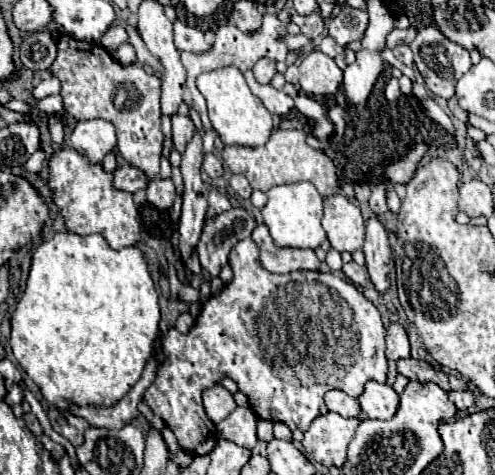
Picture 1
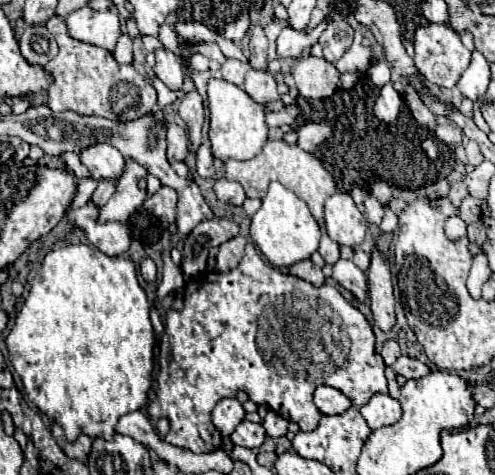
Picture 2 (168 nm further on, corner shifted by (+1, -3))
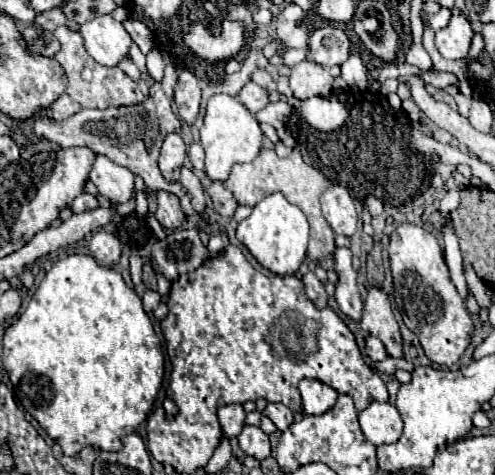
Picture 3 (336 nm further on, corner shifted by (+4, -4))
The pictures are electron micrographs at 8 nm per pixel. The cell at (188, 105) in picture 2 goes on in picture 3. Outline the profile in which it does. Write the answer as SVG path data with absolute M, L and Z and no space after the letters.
M181 69L179 81L175 85L175 105L179 117L187 125L195 123L199 115L199 101L201 101L201 89L197 87L197 77L191 71Z

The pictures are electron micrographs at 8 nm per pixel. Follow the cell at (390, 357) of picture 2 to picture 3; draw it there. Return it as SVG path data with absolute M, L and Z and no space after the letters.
M367 337L365 351L367 351L367 355L369 355L369 359L371 359L371 361L383 361L383 359L387 357L385 345L383 345L377 337Z

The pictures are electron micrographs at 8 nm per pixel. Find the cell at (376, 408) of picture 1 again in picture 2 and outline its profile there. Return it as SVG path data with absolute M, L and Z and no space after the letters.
M374 394L366 406L360 408L366 424L370 430L378 430L382 426L390 426L400 420L402 408L398 400L390 398L388 394Z

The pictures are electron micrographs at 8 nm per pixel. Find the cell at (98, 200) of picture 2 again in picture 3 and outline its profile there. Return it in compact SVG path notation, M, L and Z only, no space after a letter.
M81 193L79 197L75 197L75 201L71 203L71 209L73 213L81 213L81 211L87 211L87 209L97 209L99 207L99 201L95 195L91 193Z

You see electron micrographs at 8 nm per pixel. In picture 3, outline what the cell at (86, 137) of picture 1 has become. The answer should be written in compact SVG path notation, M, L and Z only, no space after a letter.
M95 155L89 179L111 203L125 203L133 197L135 175L129 169L113 163L105 155Z

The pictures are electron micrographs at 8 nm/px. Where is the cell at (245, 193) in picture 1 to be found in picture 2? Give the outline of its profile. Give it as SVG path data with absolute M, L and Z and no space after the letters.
M220 178L214 182L214 192L220 202L232 204L232 206L242 206L246 200L246 194L238 182L228 182L226 178Z

